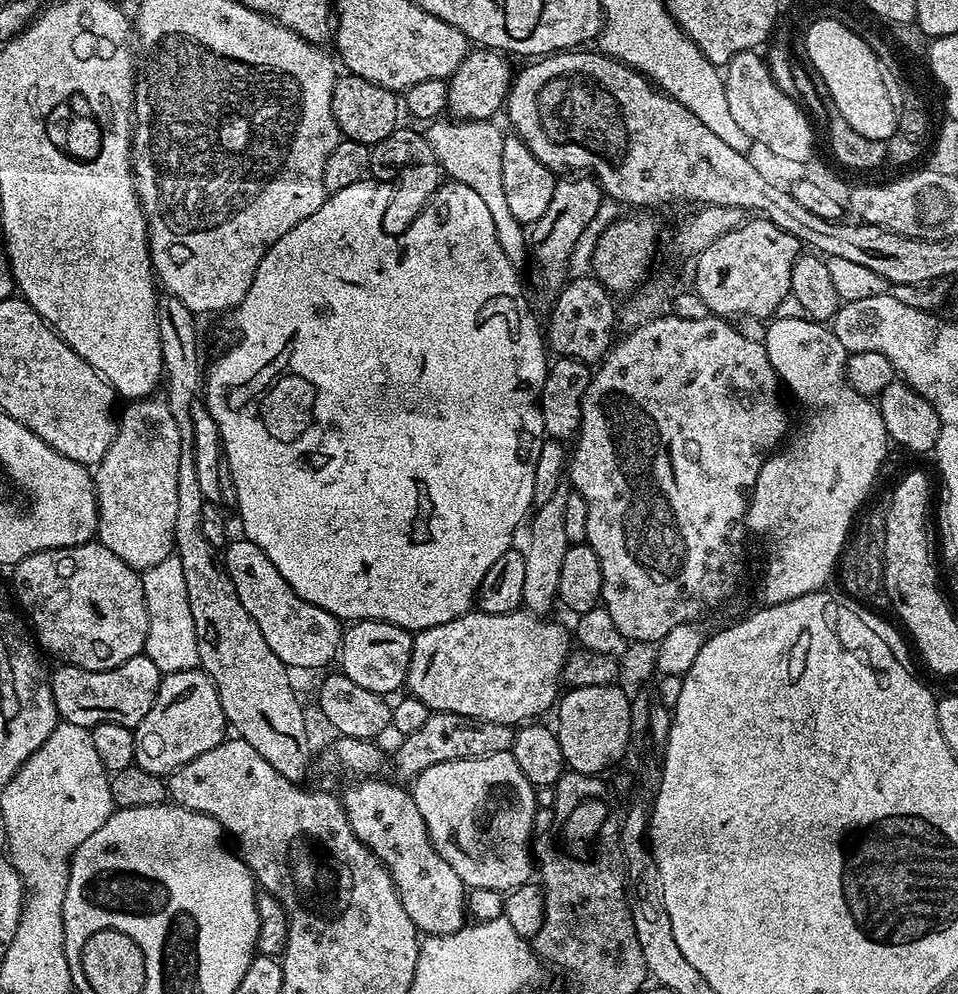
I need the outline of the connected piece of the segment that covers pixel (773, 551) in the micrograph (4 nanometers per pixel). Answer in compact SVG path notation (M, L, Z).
M800 314L795 315L796 316L781 315L779 318L773 319L771 323L769 323L773 324L765 330L764 336L762 335L766 358L770 362L770 366L773 370L776 371L781 385L783 385L787 391L789 388L789 390L800 399L800 404L804 407L804 425L801 426L800 433L798 433L792 441L789 439L779 450L773 451L768 459L764 461L762 470L758 470L756 484L753 486L748 497L748 512L744 515L744 523L749 533L761 532L762 535L768 536L768 561L764 564L764 581L760 584L760 596L764 599L761 601L763 601L765 605L777 604L778 602L790 602L790 598L800 598L802 594L821 591L821 589L825 587L824 583L826 583L831 576L833 579L834 569L837 567L840 559L840 553L843 552L844 546L847 544L849 535L854 527L854 521L861 511L860 503L867 498L868 491L871 490L872 483L875 482L876 475L879 474L880 467L884 464L884 455L887 454L888 448L890 449L886 422L882 422L882 414L880 413L879 407L877 407L869 397L858 394L858 390L854 390L848 385L848 379L844 377L844 364L850 354L844 349L842 342L838 342L838 338L827 323L807 319Z

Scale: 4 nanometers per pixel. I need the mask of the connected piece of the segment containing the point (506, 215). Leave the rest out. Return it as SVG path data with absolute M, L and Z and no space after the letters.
M441 118L427 125L426 135L436 155L439 171L448 180L470 186L470 190L475 190L482 197L482 203L490 209L490 218L494 221L502 252L518 268L522 263L527 263L530 250L525 225L517 222L514 214L510 214L506 190L502 190L502 142L505 133L499 132L494 125L492 120Z

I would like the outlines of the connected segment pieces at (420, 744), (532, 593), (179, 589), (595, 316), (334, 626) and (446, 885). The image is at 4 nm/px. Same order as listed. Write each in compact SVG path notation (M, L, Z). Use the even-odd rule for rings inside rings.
M432 712L419 730L407 733L396 752L396 772L400 776L415 778L422 770L438 766L438 762L472 760L476 756L489 756L511 749L513 725L475 720L462 714Z
M561 482L558 490L554 490L553 496L547 502L542 502L531 513L532 529L528 532L528 548L523 549L526 558L526 586L524 587L524 604L527 611L536 613L544 618L549 615L552 603L557 603L560 591L558 590L558 578L562 578L562 558L566 558L566 550L569 542L566 538L562 510L566 506L568 497L572 494L569 483Z
M170 555L156 566L141 573L143 596L147 608L147 636L144 654L154 662L162 674L176 673L197 667L197 635L194 633L193 614L186 593L186 578L183 577L181 560Z
M587 274L569 279L555 293L556 305L548 316L546 344L557 357L581 360L592 366L608 355L613 343L612 326L618 322L618 308L612 305L613 293L607 292L595 276ZM553 348L553 349L552 349Z
M246 538L229 539L223 545L222 567L230 578L234 590L238 594L238 602L246 606L246 614L258 622L258 630L262 630L262 638L266 638L266 646L278 654L278 658L289 669L324 668L337 659L340 651L342 635L341 621L334 614L322 610L322 606L314 606L314 602L306 602L278 574L274 562L254 546Z
M364 778L357 788L348 788L342 792L344 812L348 815L350 826L357 838L364 843L374 855L383 862L386 870L392 875L394 886L400 895L402 906L410 922L421 932L430 936L454 934L466 924L466 886L454 870L450 870L450 862L436 853L432 839L428 836L428 827L418 814L418 806L414 806L414 798L407 787L398 788L387 784L384 778Z

